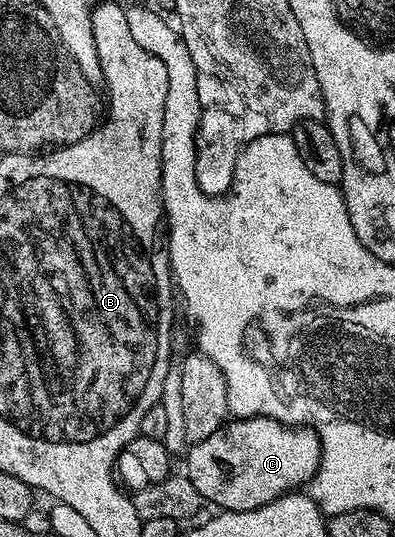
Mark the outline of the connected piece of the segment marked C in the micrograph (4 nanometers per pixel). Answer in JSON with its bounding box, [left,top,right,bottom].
[185,416,321,512]

